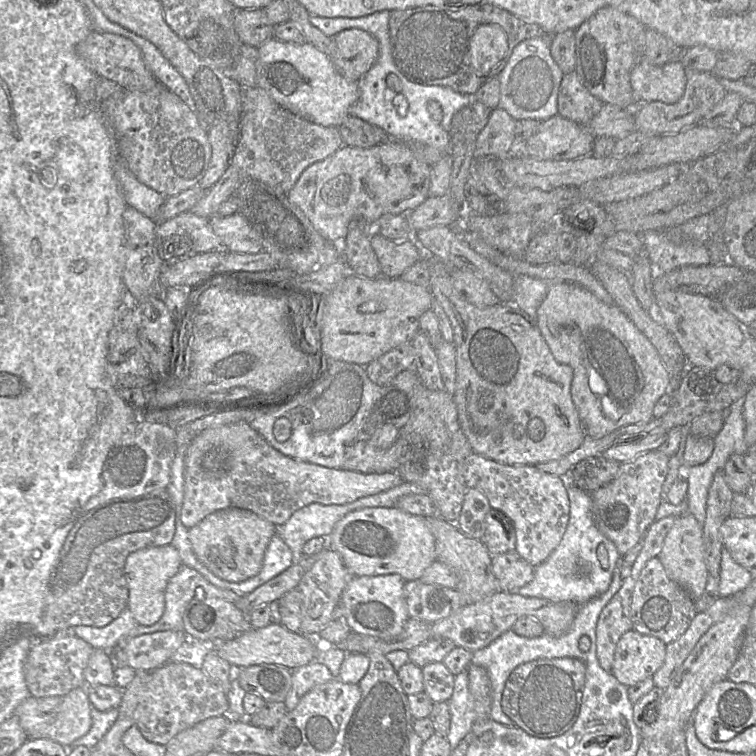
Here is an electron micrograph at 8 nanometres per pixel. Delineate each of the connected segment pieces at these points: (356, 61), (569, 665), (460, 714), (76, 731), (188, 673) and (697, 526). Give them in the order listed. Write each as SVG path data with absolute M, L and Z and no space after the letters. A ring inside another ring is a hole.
M349 28L332 37L334 50L328 56L336 70L350 81L358 81L375 63L377 39L360 28Z
M577 658L533 660L516 667L502 692L501 707L515 726L528 735L553 738L564 734L576 722L582 703L586 666Z
M468 670L455 675L453 693L448 700L450 728L446 736L454 750L471 731L476 721L475 705L468 688Z
M78 687L62 697L50 739L68 748L91 728L92 704L85 687Z
M169 661L149 674L149 682L134 711L134 724L148 741L166 746L178 733L197 723L229 713L227 694L217 687L201 667L191 664Z
M686 513L677 517L665 537L658 557L667 576L672 581L680 585L694 600L702 596L706 588L709 573L705 563L703 525L692 514Z

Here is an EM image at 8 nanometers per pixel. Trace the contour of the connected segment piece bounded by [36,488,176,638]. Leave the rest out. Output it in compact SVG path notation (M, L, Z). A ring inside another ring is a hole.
M166 488L134 499L111 500L83 514L70 530L51 570L42 623L36 628L37 638L50 638L60 631L72 631L78 625L104 627L110 624L128 605L127 557L144 548L171 544L175 531L176 508Z

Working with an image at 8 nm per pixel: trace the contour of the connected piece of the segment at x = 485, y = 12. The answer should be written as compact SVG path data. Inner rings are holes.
M491 3L425 5L388 11L392 56L398 70L412 82L445 86L468 95L474 95L483 83L501 72L518 43L546 36L537 24L524 22ZM483 23L501 26L506 33L508 47L502 60L488 73L476 73L469 64L469 44L473 31Z

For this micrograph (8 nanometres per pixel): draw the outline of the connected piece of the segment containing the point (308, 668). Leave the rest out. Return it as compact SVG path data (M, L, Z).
M317 659L291 671L292 686L283 702L287 711L293 710L312 688L334 679L327 666Z

